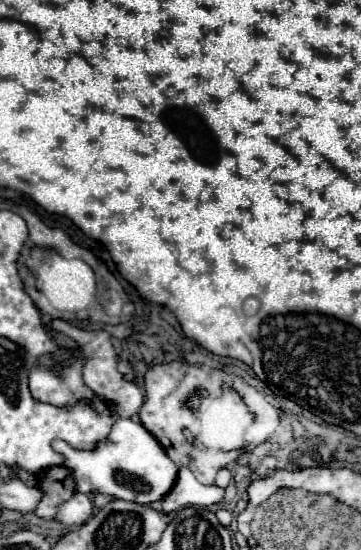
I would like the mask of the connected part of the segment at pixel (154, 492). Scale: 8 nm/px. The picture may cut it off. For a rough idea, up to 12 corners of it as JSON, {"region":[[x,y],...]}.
{"region":[[121,418],[93,450],[53,450],[77,492],[161,500],[177,466],[137,420]]}

